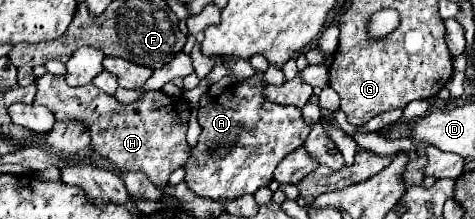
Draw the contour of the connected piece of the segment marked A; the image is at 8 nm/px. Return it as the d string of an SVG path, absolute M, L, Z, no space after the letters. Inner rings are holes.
M255 71L253 77L239 83L239 91L227 91L209 105L199 107L201 135L183 167L183 181L195 195L229 203L247 193L255 193L259 187L269 185L279 161L307 139L311 129L303 121L301 111L267 101L263 97L265 87L263 73Z

